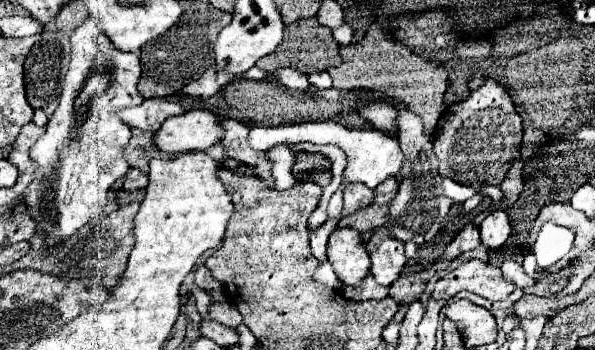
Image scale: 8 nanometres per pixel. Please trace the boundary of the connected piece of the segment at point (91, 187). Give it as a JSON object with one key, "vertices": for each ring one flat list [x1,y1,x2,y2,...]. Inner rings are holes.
{"vertices":[[76,28,70,36,70,48,70,68,64,78,60,104,52,114,46,132,32,146,32,160,38,164,38,170,34,182,24,192,24,204,32,208,32,218,36,220,38,230,48,236,48,244,72,236,90,218,102,212,110,186,130,168,122,154,122,148,130,138,130,128,120,120,118,112,144,102,136,90,138,74,132,66,134,52,116,50,100,28],[102,46,110,48,104,52],[96,68,108,68,110,84,102,94,92,96,92,102,82,112,74,102]]}

